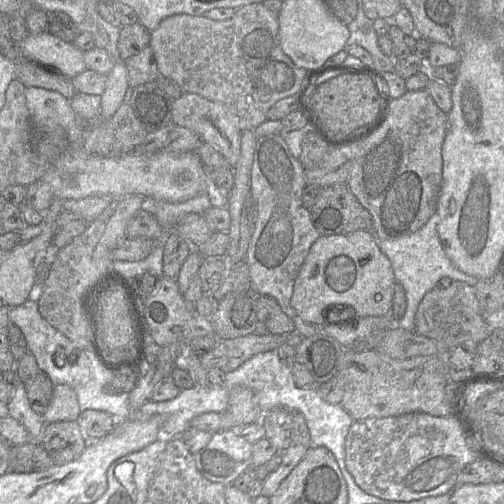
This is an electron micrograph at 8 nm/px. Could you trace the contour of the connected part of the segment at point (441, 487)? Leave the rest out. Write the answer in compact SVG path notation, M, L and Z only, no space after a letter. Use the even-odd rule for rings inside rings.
M422 412L354 421L345 451L346 469L359 488L377 498L394 501L451 493L460 472L477 460L455 418Z

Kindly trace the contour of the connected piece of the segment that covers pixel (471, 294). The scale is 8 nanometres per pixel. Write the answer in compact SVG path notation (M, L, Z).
M454 280L446 289L433 288L425 294L415 314L414 332L438 343L444 343L450 349L465 341L480 343L491 334L482 316L475 287Z

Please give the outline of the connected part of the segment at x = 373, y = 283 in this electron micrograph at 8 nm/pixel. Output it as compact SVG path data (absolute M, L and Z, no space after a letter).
M371 232L321 235L312 244L298 272L290 304L301 320L318 327L327 323L329 313L337 313L339 322L385 316L391 313L395 284L391 262Z

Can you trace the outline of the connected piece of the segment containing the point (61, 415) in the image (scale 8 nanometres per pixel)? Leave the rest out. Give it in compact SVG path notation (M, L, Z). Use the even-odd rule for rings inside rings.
M67 384L53 387L52 396L43 419L46 424L61 421L75 421L80 414L77 396L73 388Z

